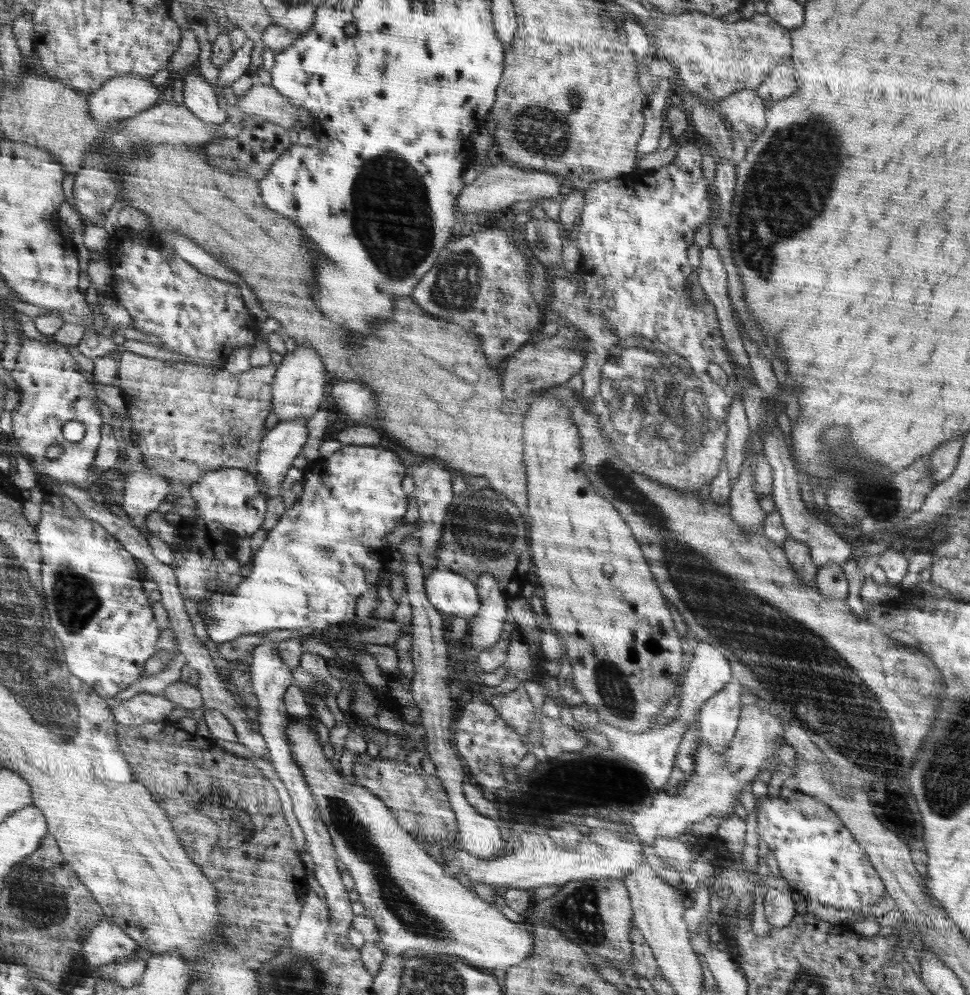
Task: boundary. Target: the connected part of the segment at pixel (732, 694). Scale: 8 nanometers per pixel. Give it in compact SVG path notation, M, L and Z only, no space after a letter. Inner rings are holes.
M729 681L699 711L698 733L717 753L723 753L735 735L742 706L740 696L743 692L740 683Z

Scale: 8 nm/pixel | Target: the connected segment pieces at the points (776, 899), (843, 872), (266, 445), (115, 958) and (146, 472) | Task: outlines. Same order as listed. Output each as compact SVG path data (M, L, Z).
M773 887L765 895L764 912L772 929L789 927L797 914L792 895Z
M795 791L788 799L779 792L760 797L756 810L759 836L774 852L792 891L834 908L872 906L887 896L882 876L868 862L863 846L828 805L802 792Z
M303 416L281 420L263 436L255 468L268 499L281 496L280 484L307 442L307 422Z
M104 919L92 929L87 937L82 956L89 964L87 970L96 970L102 965L119 962L133 957L140 946L125 930L117 926L112 919Z
M135 439L127 445L126 455L131 472L125 479L124 510L132 524L139 528L164 504L173 486L168 474L147 465L145 454L136 446Z

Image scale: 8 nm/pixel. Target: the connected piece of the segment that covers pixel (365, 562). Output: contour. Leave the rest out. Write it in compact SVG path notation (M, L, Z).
M380 445L344 446L329 458L318 457L309 463L302 482L304 491L267 532L267 538L250 564L252 573L244 577L235 593L216 593L199 608L212 641L230 643L242 634L266 633L276 628L321 629L332 624L353 624L358 596L378 588L381 570L390 562L384 538L398 528L408 508L406 492L402 492L404 472L406 468L398 456Z

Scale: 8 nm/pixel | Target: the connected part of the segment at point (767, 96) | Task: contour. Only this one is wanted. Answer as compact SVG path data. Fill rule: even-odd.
M786 65L774 66L767 80L758 88L757 95L762 100L771 100L772 103L785 99L798 90L794 69Z

